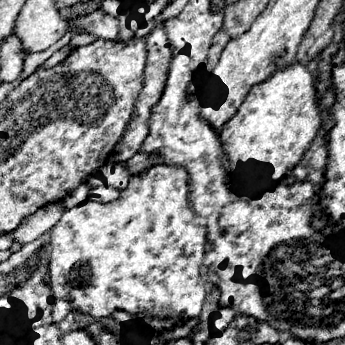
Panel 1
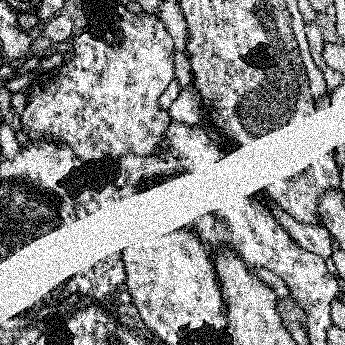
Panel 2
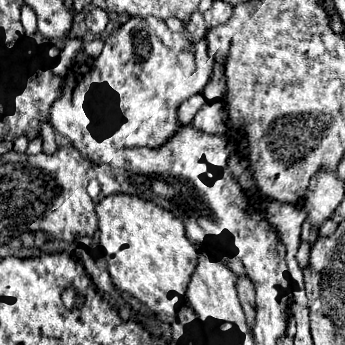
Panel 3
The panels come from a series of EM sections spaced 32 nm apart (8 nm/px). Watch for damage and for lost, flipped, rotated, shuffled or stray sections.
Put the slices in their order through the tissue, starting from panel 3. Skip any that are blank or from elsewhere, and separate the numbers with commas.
3, 2, 1

